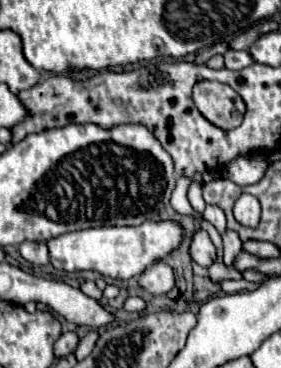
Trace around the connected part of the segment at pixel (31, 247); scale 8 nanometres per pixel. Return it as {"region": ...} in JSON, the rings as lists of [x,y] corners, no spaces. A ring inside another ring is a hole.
{"region":[[[27,240],[19,246],[19,250],[21,250],[21,256],[31,264],[47,264],[49,262],[49,248],[45,242]]]}

